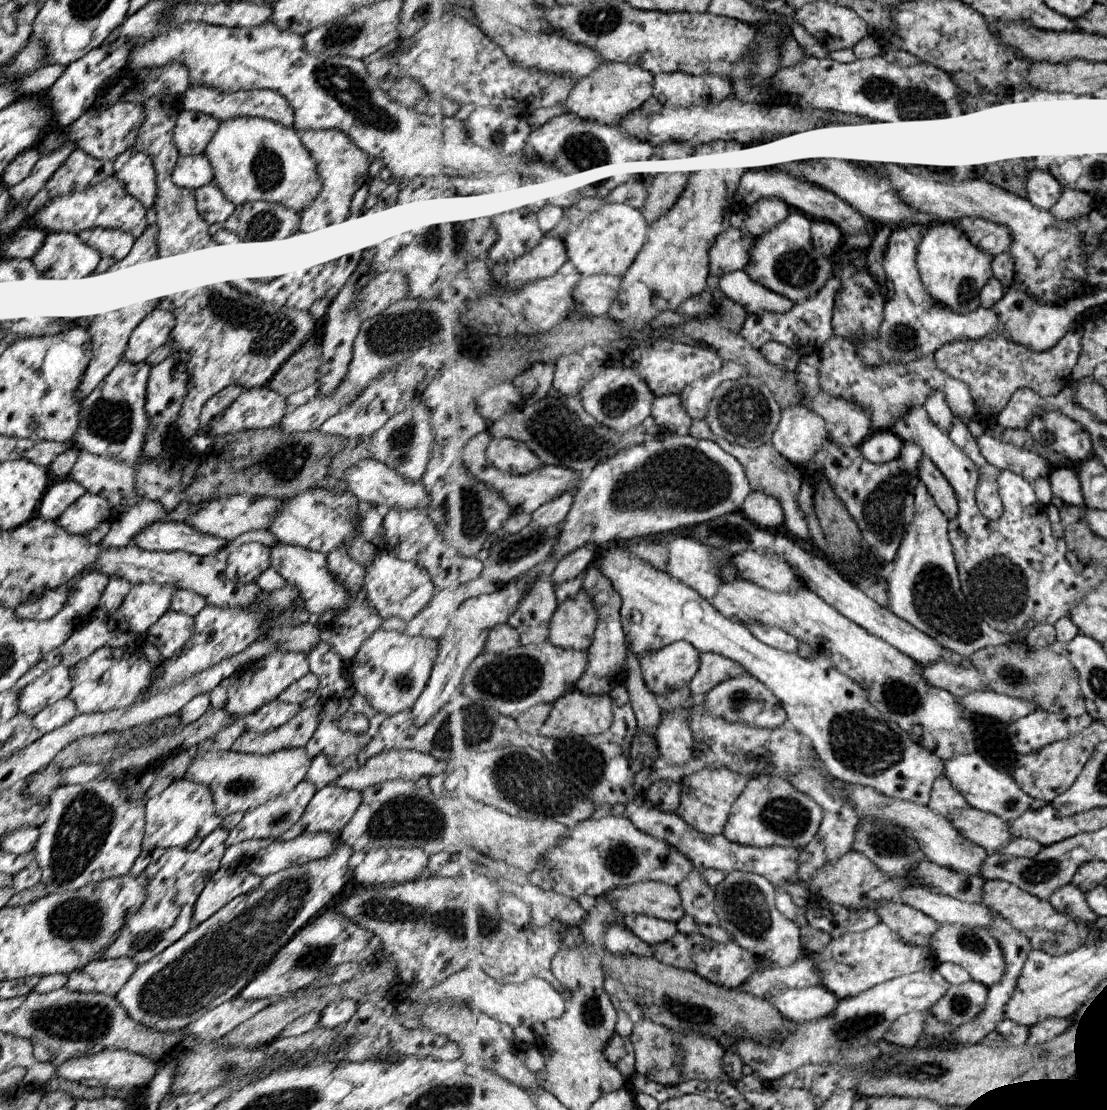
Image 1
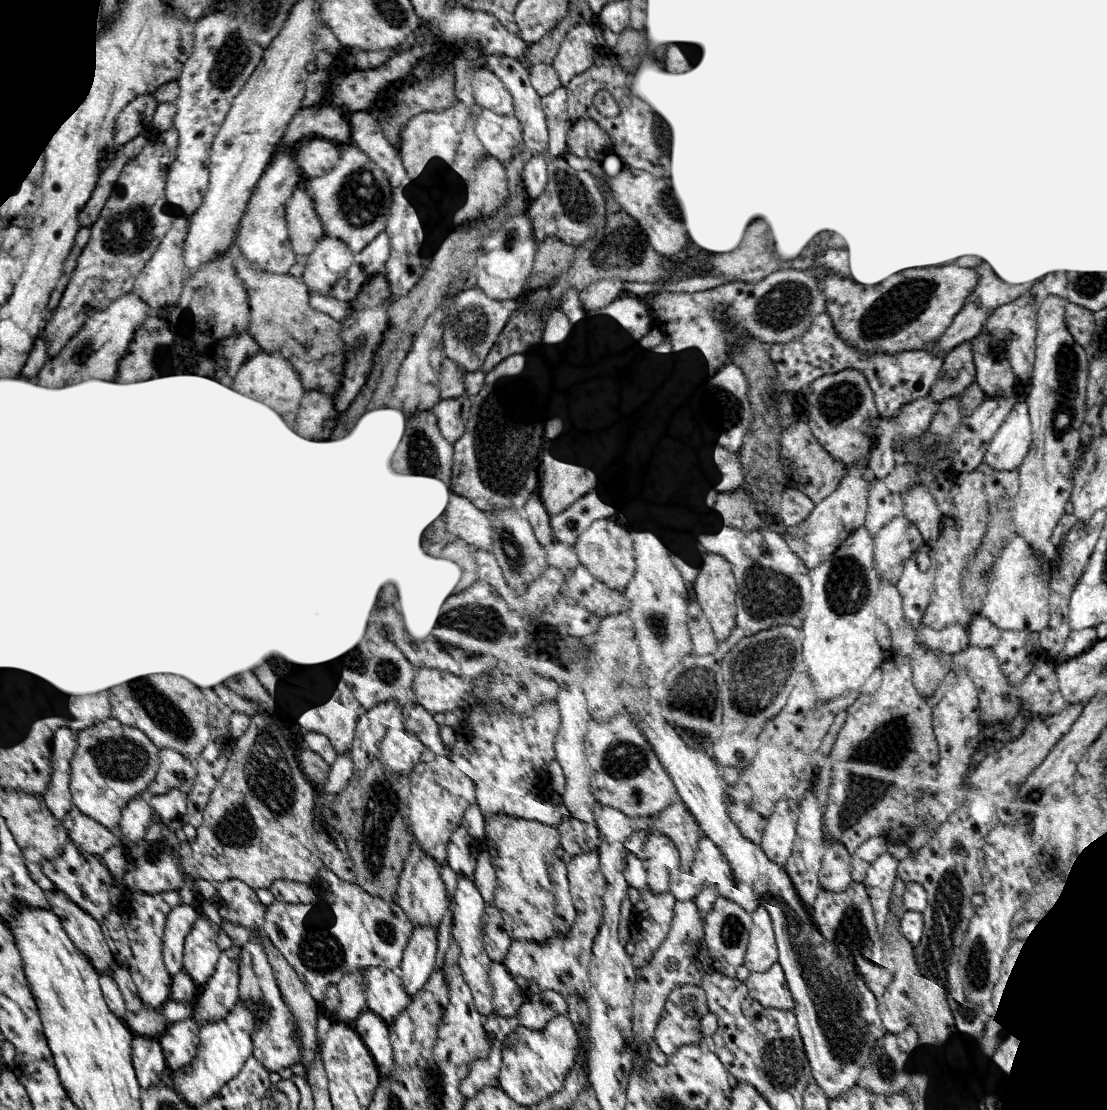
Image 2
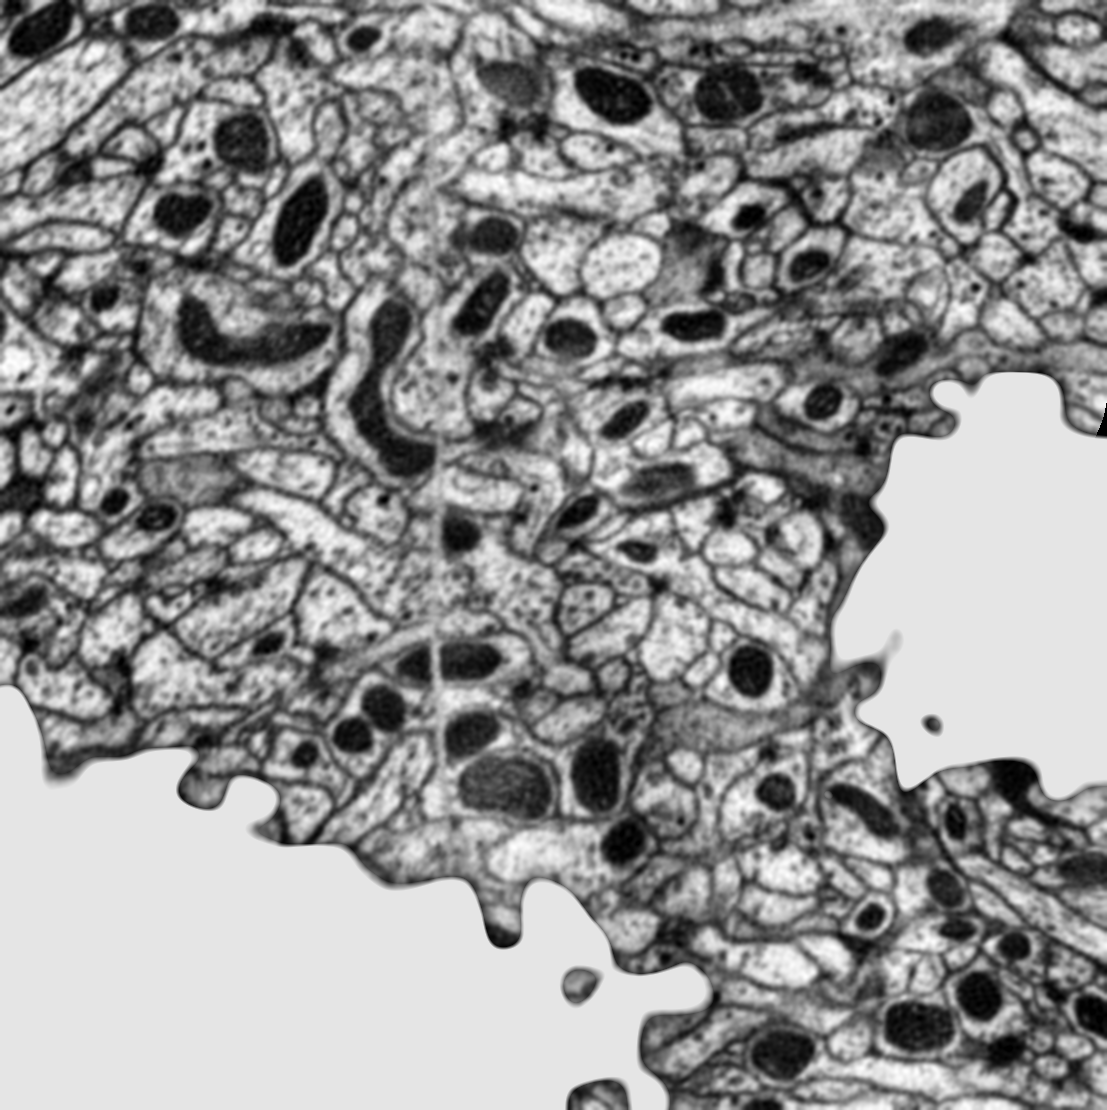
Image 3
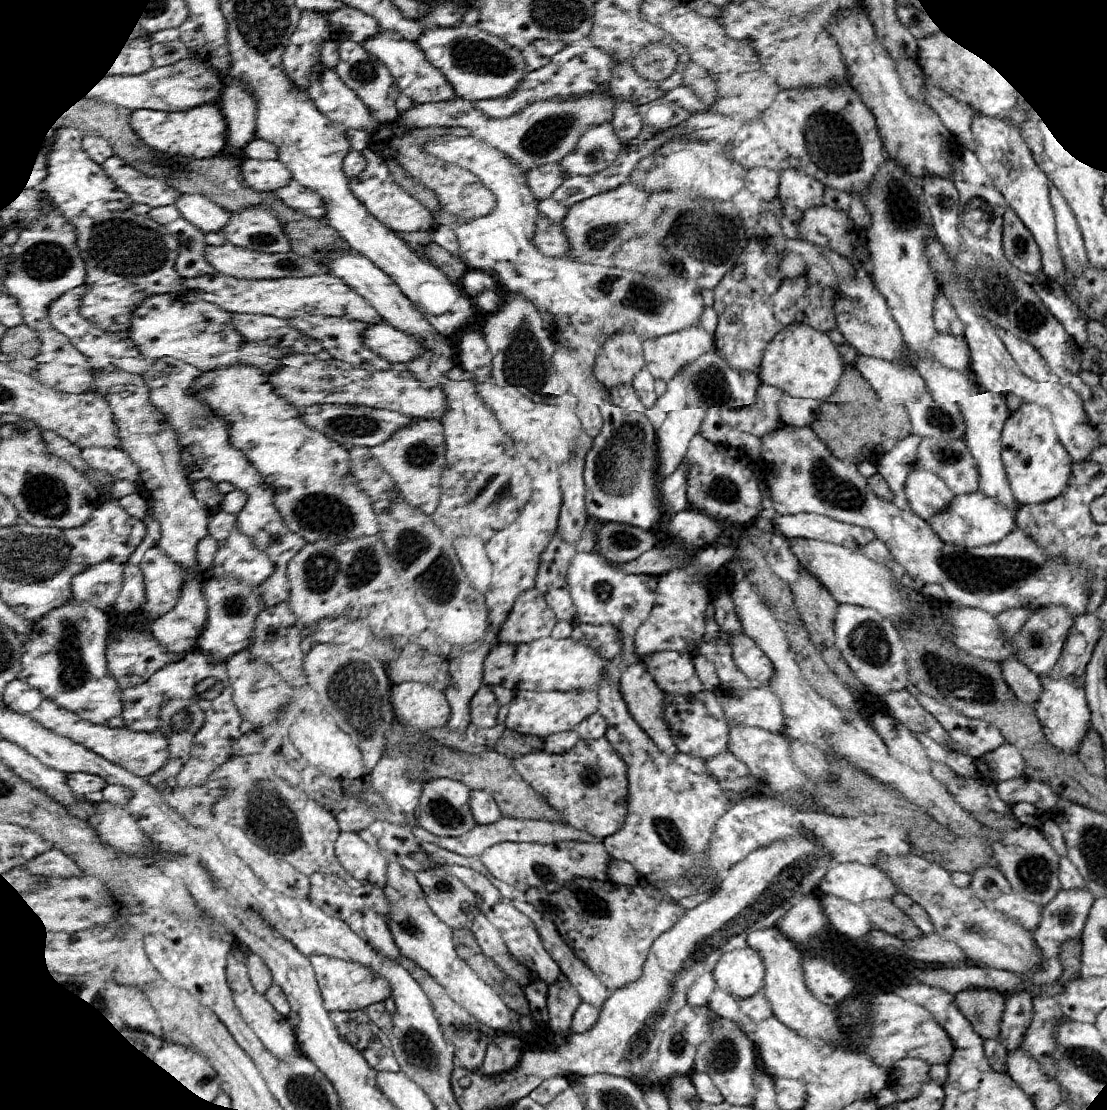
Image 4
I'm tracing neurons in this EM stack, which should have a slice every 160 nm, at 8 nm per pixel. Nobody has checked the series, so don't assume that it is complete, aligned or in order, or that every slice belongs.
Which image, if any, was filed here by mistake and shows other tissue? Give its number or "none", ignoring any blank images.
none

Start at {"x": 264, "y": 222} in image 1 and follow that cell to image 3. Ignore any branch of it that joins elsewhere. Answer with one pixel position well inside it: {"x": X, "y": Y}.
{"x": 249, "y": 204}

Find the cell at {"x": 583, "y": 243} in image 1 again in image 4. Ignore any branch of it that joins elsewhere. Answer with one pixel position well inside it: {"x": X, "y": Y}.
{"x": 806, "y": 365}

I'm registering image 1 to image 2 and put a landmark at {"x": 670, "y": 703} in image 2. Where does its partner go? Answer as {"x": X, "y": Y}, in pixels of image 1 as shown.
{"x": 465, "y": 706}

